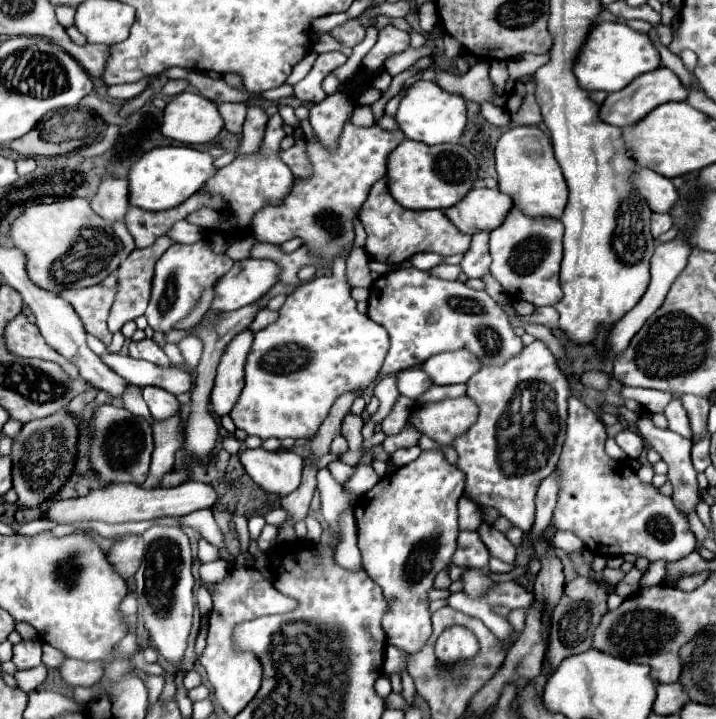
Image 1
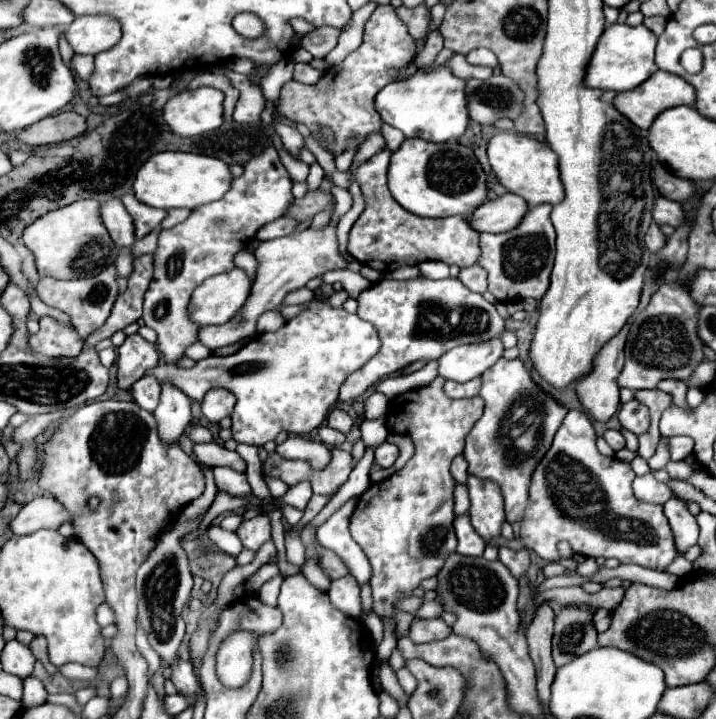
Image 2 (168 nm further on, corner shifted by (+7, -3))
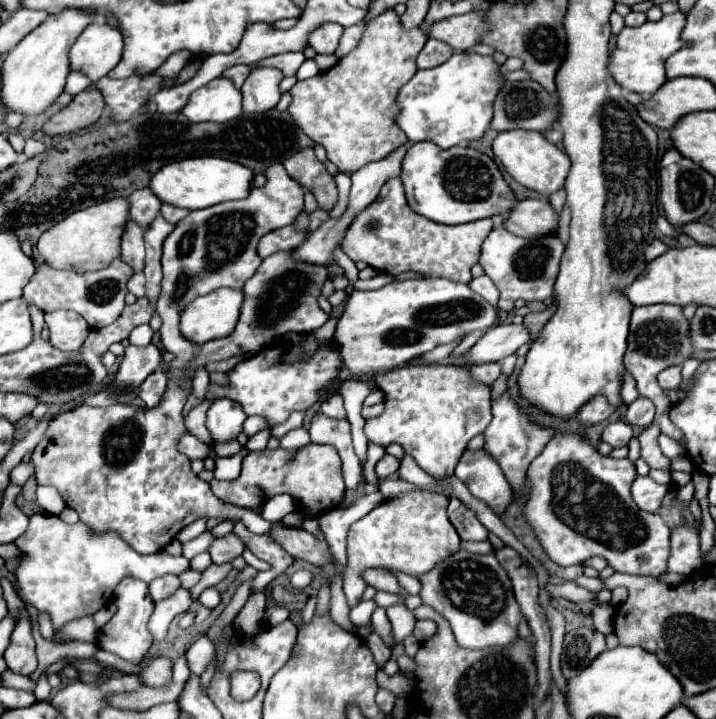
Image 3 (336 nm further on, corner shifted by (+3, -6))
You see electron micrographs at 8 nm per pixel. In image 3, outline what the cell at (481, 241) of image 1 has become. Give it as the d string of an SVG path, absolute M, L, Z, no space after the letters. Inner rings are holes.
M487 276L473 278L469 282L469 288L473 288L479 296L483 296L487 302L491 302L493 306L497 306L497 302L499 302L499 290L497 290L497 286Z

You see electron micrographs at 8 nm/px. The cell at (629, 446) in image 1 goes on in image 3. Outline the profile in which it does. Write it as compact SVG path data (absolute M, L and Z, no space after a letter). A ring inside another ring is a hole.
M613 422L613 424L609 424L603 430L601 440L607 442L607 444L611 444L613 448L621 448L621 446L629 444L631 436L633 436L633 430L631 430L629 424L625 424L625 422Z

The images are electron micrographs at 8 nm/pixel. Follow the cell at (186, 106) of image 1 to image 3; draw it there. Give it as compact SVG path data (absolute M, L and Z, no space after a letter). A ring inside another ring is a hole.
M215 78L189 96L181 114L195 124L229 122L241 116L241 92L227 78Z

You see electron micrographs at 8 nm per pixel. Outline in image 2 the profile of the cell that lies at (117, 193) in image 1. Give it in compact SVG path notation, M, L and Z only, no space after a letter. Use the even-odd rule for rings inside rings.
M109 199L101 205L101 219L117 247L129 249L135 243L135 227L131 215L125 211L121 199Z

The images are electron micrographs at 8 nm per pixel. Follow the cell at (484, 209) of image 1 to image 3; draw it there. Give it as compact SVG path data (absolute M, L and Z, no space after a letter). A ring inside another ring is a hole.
M519 200L509 218L505 220L505 230L521 238L539 238L551 234L557 226L557 214L547 200Z

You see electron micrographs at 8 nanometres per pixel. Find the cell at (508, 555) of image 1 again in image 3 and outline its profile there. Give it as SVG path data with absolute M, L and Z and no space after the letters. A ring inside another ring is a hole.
M465 450L461 462L455 468L455 476L497 516L503 516L513 502L513 490L509 490L509 482L505 482L501 468L489 456L485 456L483 450Z

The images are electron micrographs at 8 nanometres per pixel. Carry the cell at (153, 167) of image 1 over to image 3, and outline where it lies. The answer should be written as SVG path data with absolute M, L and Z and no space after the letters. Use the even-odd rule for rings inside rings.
M201 156L201 158L185 158L163 166L149 180L149 188L165 204L187 210L201 210L215 206L219 202L245 198L251 190L251 178L253 172L237 162L229 162L225 158L215 158L215 156Z

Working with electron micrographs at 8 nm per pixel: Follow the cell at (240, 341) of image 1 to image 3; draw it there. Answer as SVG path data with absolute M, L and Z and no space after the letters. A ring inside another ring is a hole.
M221 398L221 400L215 400L207 410L207 428L215 442L227 442L237 438L245 418L247 416L241 404Z

